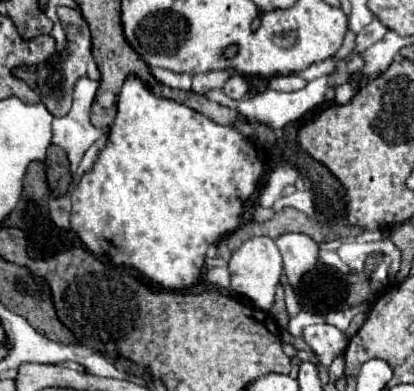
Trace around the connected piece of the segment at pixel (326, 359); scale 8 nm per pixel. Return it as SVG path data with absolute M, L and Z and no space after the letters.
M314 324L314 326L308 326L308 328L304 328L302 338L318 354L318 360L324 366L330 366L336 356L344 354L344 348L348 344L344 332L340 332L332 324Z

